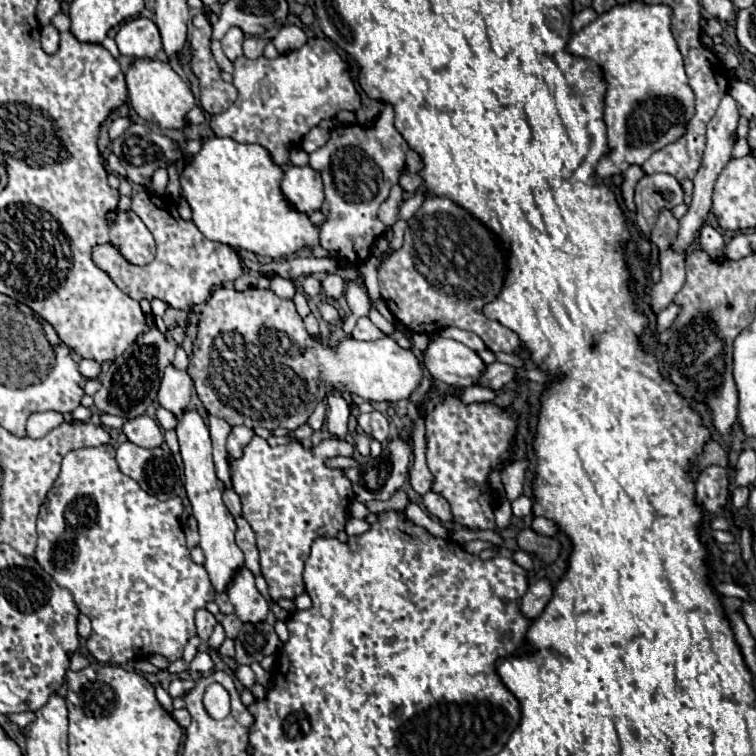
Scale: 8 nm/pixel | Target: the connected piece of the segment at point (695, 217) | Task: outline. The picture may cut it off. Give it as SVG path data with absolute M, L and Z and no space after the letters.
M726 94L720 102L720 108L716 110L716 116L710 120L708 124L708 142L706 142L706 152L704 152L704 158L702 158L702 166L696 174L696 178L692 180L694 184L694 190L692 190L692 202L690 202L690 208L688 212L680 218L680 228L678 228L678 236L676 240L672 242L670 248L674 248L676 252L686 252L688 246L696 240L696 234L700 230L700 226L706 222L706 216L712 208L712 190L714 190L714 182L718 178L718 174L722 172L722 168L726 166L726 160L730 160L730 152L732 152L732 146L734 146L734 132L736 132L736 126L738 126L738 108L736 108L736 102L730 94Z

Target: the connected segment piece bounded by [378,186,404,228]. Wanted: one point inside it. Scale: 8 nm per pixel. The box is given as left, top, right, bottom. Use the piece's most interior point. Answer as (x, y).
(388, 213)

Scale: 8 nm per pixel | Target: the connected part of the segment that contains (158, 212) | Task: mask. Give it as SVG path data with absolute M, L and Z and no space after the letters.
M142 190L132 196L131 210L134 210L146 228L156 238L156 258L146 266L129 263L110 243L98 244L92 252L92 260L98 268L102 268L114 284L134 300L142 298L160 298L176 310L190 312L194 306L206 302L214 286L222 286L224 282L234 282L244 274L238 252L220 242L208 240L202 232L198 232L192 220L182 220L176 204L168 200L168 196L158 196L148 190Z

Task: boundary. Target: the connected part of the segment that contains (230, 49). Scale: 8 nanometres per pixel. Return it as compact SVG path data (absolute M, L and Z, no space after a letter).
M230 28L226 36L222 38L222 50L230 60L236 60L242 56L242 42L244 42L244 32L240 28Z

